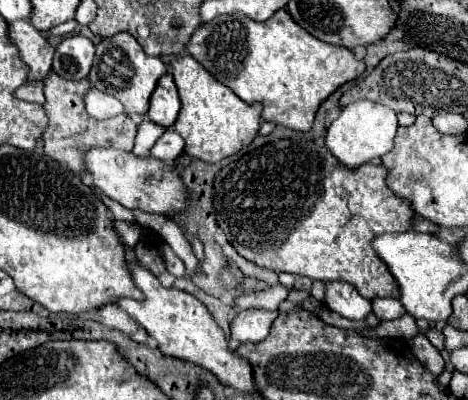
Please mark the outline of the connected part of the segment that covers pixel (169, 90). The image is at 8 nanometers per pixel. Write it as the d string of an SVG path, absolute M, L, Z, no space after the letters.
M164 74L156 84L156 90L152 92L148 118L160 126L170 128L178 118L178 110L180 110L178 88L172 80L172 74Z

